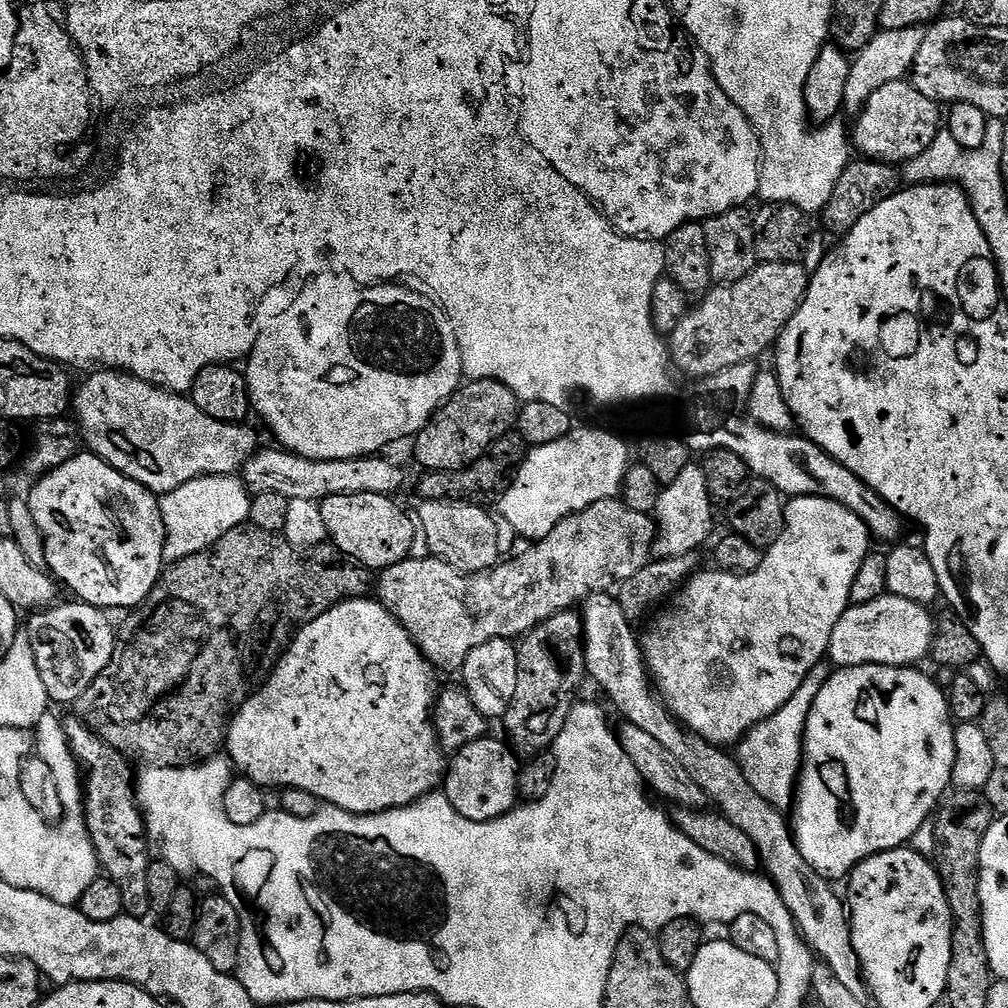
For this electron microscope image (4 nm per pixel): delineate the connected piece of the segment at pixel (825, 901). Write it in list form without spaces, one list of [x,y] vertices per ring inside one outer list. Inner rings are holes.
[[[596,593],[589,596],[583,603],[582,619],[584,622],[584,661],[585,671],[587,675],[602,688],[606,690],[607,696],[616,706],[617,710],[624,716],[622,717],[627,723],[630,723],[643,731],[650,734],[666,749],[666,754],[670,754],[670,758],[674,758],[674,762],[682,770],[686,770],[686,774],[690,774],[690,778],[694,778],[694,782],[698,782],[698,786],[704,791],[705,797],[709,801],[712,800],[717,804],[719,815],[726,817],[730,822],[734,822],[734,826],[738,826],[738,830],[742,830],[742,834],[746,834],[746,838],[750,838],[750,842],[754,842],[756,852],[760,856],[760,862],[763,871],[766,873],[767,879],[776,885],[780,892],[782,902],[786,902],[786,910],[790,910],[790,914],[794,918],[794,922],[798,926],[801,936],[808,943],[809,948],[822,961],[827,971],[834,978],[838,978],[838,982],[842,982],[842,986],[846,986],[846,990],[850,990],[850,994],[854,998],[867,1001],[870,993],[867,983],[862,975],[860,959],[852,945],[852,925],[850,917],[846,911],[846,904],[843,899],[836,897],[836,892],[831,883],[825,877],[819,876],[806,862],[806,858],[800,856],[800,851],[794,839],[793,829],[786,821],[785,813],[774,810],[774,806],[770,806],[764,798],[758,793],[752,791],[752,787],[744,781],[744,776],[740,772],[739,767],[730,757],[726,756],[717,745],[709,744],[703,740],[701,736],[694,732],[689,732],[664,705],[664,701],[652,687],[652,679],[644,661],[643,649],[641,648],[639,639],[632,634],[633,625],[628,621],[622,613],[619,601],[611,593]]]

